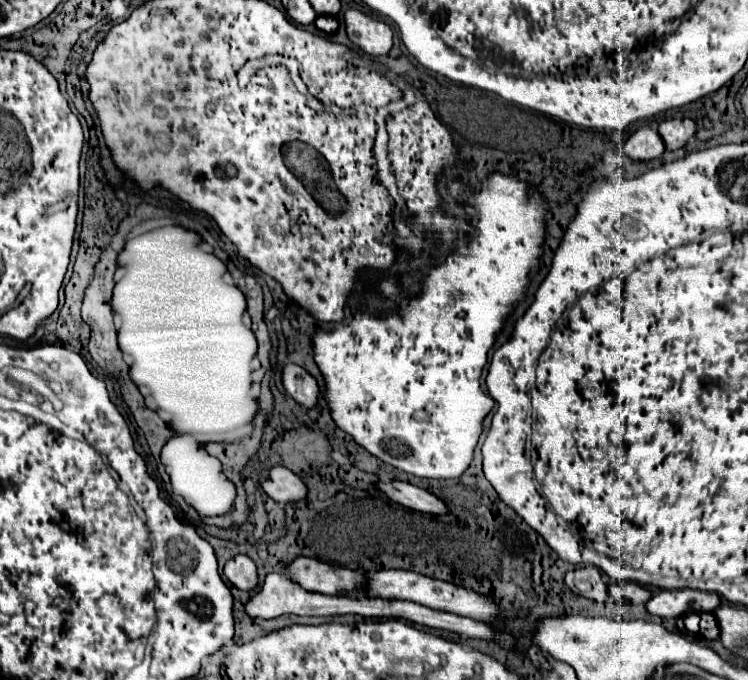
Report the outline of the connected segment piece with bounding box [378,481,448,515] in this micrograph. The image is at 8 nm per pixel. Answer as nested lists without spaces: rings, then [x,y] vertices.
[[[390,481],[390,483],[378,483],[378,489],[384,495],[388,495],[392,501],[396,501],[408,509],[422,511],[422,513],[434,513],[434,515],[448,513],[448,505],[442,499],[438,499],[430,491],[420,489],[416,485],[410,485],[404,481]]]

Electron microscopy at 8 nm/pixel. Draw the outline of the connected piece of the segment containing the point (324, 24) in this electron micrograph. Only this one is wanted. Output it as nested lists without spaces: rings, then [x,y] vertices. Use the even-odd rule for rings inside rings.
[[[318,17],[314,23],[316,23],[316,27],[318,27],[320,31],[324,31],[324,33],[334,33],[339,27],[339,22],[336,17]]]

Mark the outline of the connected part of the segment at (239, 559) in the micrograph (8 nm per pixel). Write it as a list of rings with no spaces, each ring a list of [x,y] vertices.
[[[236,555],[224,565],[224,575],[226,579],[242,589],[242,591],[254,591],[258,587],[258,571],[256,563],[248,555]]]

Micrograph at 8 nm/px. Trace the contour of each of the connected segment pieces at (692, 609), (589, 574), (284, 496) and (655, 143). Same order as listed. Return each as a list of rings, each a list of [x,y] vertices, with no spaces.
[[[680,589],[680,591],[658,591],[646,603],[650,615],[658,617],[682,617],[688,613],[704,613],[714,611],[720,605],[720,597],[708,591],[696,589]]]
[[[580,567],[566,573],[566,585],[582,597],[594,601],[608,599],[608,585],[602,581],[602,575],[596,567]]]
[[[272,467],[270,471],[264,471],[260,477],[262,489],[278,503],[294,503],[306,499],[308,487],[306,483],[290,469],[286,467]]]
[[[640,127],[636,133],[632,133],[624,143],[624,153],[632,159],[654,159],[664,153],[664,143],[658,131],[650,127]]]

